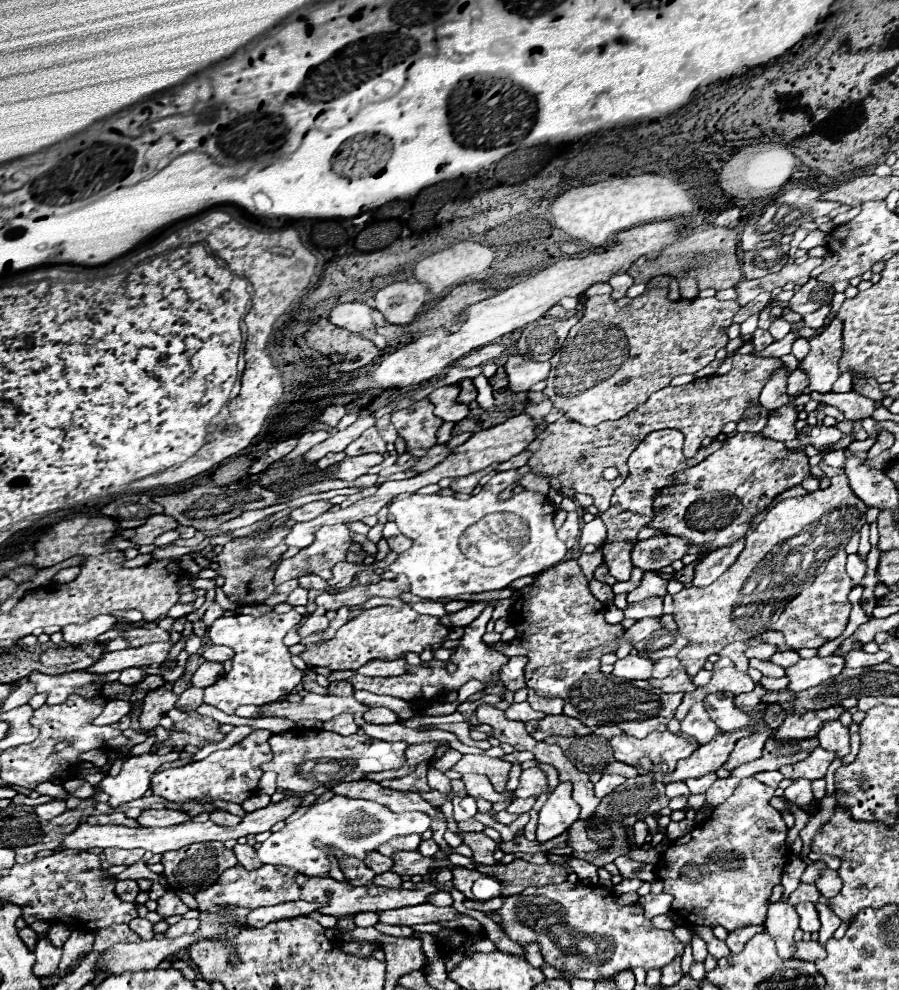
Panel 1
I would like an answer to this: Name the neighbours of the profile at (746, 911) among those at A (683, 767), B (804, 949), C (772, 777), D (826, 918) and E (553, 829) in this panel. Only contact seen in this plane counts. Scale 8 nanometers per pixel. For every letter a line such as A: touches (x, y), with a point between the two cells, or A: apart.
A: apart
B: apart
C: touches (763, 783)
D: apart
E: apart

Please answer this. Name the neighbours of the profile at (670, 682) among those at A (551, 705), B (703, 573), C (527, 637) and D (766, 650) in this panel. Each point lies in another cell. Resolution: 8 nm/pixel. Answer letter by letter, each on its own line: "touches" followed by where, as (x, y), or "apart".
A: apart
B: apart
C: touches (663, 690)
D: apart

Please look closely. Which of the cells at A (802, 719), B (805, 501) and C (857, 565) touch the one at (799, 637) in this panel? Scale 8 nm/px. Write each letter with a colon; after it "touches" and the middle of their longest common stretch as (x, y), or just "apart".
A: apart
B: touches (806, 588)
C: touches (846, 570)

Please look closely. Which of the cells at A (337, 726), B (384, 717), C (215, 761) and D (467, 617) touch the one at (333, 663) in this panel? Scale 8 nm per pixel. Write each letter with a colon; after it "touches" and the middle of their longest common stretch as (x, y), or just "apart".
A: apart
B: apart
C: apart
D: touches (443, 623)

